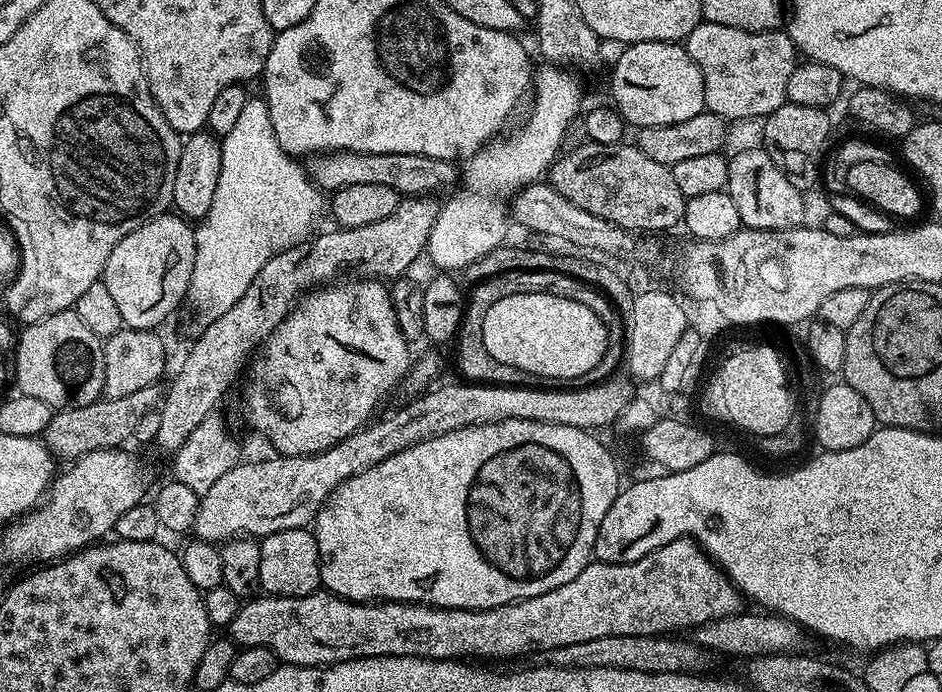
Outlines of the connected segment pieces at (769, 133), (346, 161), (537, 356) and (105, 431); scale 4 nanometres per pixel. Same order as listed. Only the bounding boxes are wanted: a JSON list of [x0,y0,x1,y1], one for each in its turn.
[[762,103,832,190],[310,152,457,198],[480,292,608,382],[42,383,162,462]]

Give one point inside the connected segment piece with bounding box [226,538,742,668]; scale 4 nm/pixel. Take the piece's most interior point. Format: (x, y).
(679, 585)

